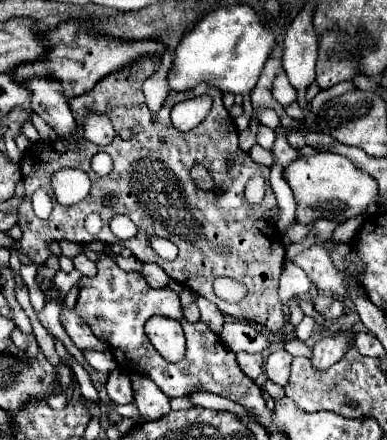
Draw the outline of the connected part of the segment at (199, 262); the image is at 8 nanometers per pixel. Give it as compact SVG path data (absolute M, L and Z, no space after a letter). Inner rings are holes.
M151 55L139 59L135 65L121 69L117 73L107 75L103 81L99 81L89 93L69 99L69 107L73 111L77 133L71 139L63 139L65 153L55 151L53 143L37 143L27 149L21 157L21 173L23 173L23 185L25 185L25 199L19 207L19 227L23 231L23 237L19 241L21 253L29 255L33 263L43 263L49 257L49 241L75 241L75 243L89 243L89 241L103 241L111 243L113 235L109 231L109 219L113 215L127 215L137 225L137 235L129 241L121 241L123 247L129 247L133 255L139 261L151 261L163 267L163 271L179 281L181 285L189 287L191 291L207 297L211 303L219 307L221 313L231 315L237 321L253 321L267 331L271 331L275 337L281 339L295 339L293 333L285 333L285 313L283 303L277 295L279 289L279 275L283 271L285 263L285 245L281 241L281 235L277 227L265 219L265 211L275 207L275 195L269 187L269 167L253 163L247 153L239 149L237 137L239 131L235 127L233 117L221 103L221 95L217 89L211 89L211 85L199 85L189 95L185 93L171 93L167 95L165 103L159 111L151 111L145 103L143 95L143 79L157 73L161 65L161 55ZM201 93L207 93L213 99L211 113L191 131L183 133L177 131L171 125L169 113L175 103L197 97ZM99 111L105 113L113 127L115 127L115 139L107 147L97 147L89 141L85 141L81 133L81 121L85 113ZM129 129L131 139L121 139L119 131ZM97 151L107 151L113 157L113 171L105 177L99 177L91 169L91 157ZM193 163L203 163L215 181L215 191L201 191L195 187L189 169ZM65 167L83 169L91 177L91 191L89 195L71 207L65 207L61 203L53 203L53 213L49 219L39 219L31 209L31 195L39 187L49 187L51 177ZM253 175L261 175L267 183L267 191L261 203L251 205L245 199L245 185ZM109 197L109 205L103 205L103 199ZM99 213L103 219L101 235L87 233L83 221L87 215ZM151 237L165 237L173 241L179 247L179 255L175 261L161 259L153 247ZM217 277L231 277L247 287L247 295L239 303L227 303L221 301L213 291L213 281Z

